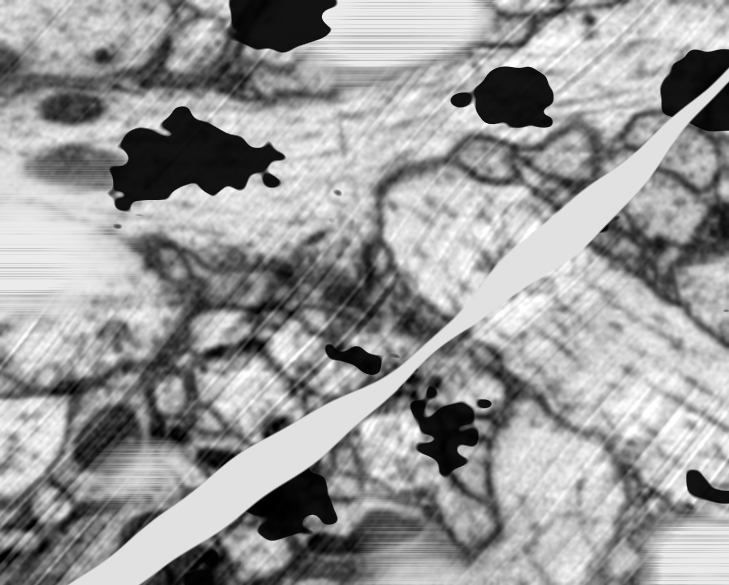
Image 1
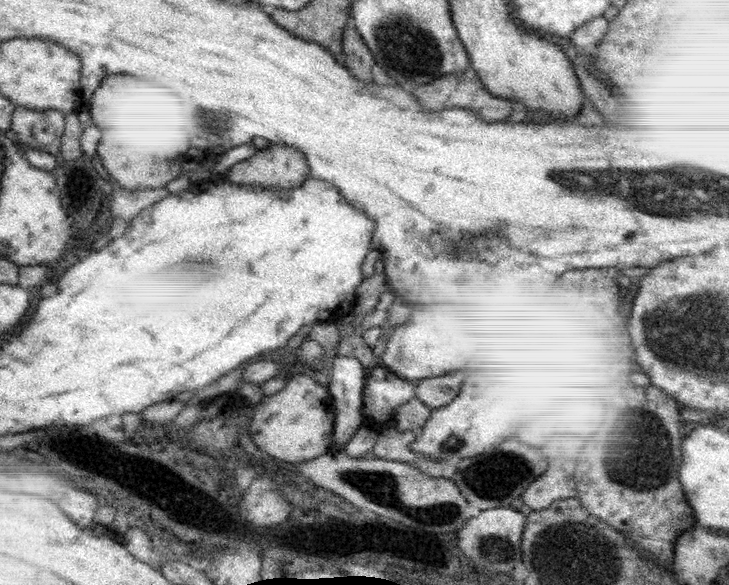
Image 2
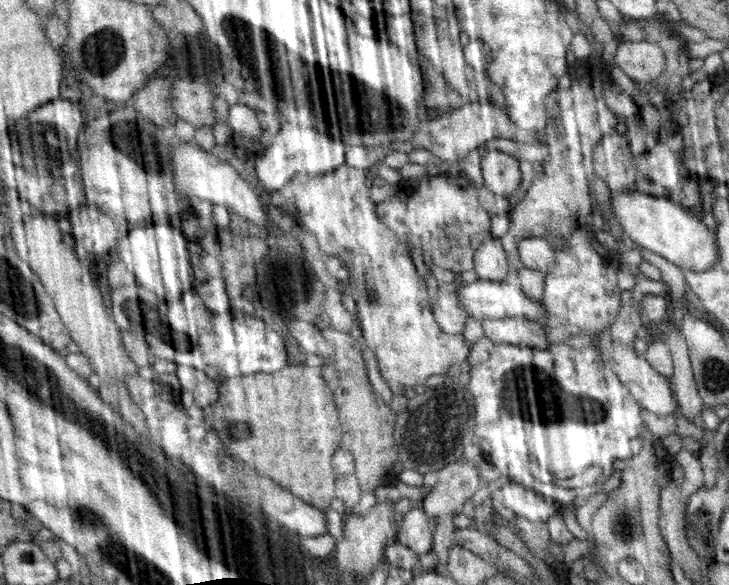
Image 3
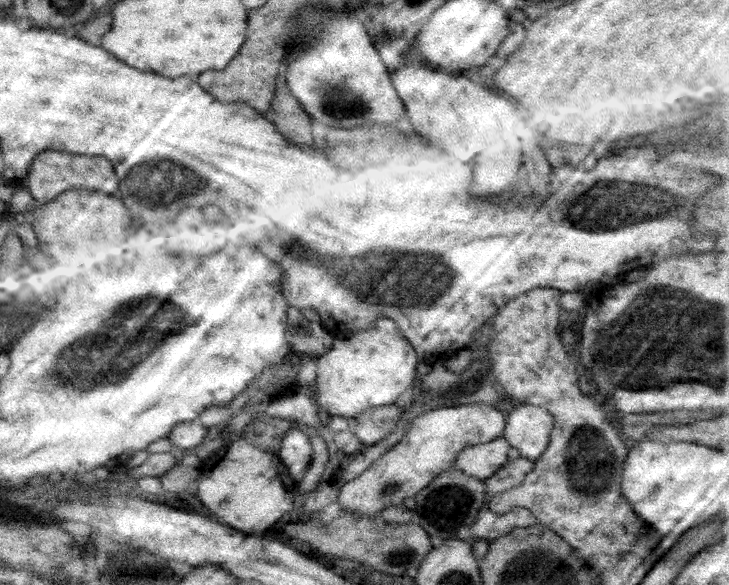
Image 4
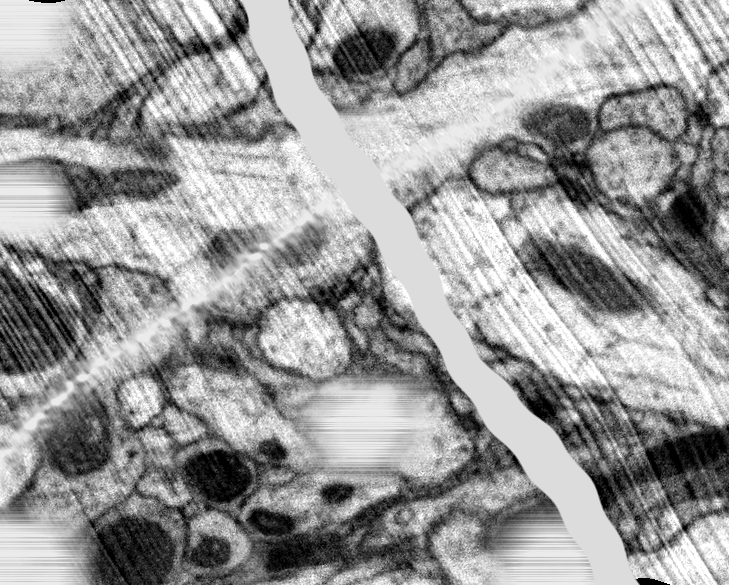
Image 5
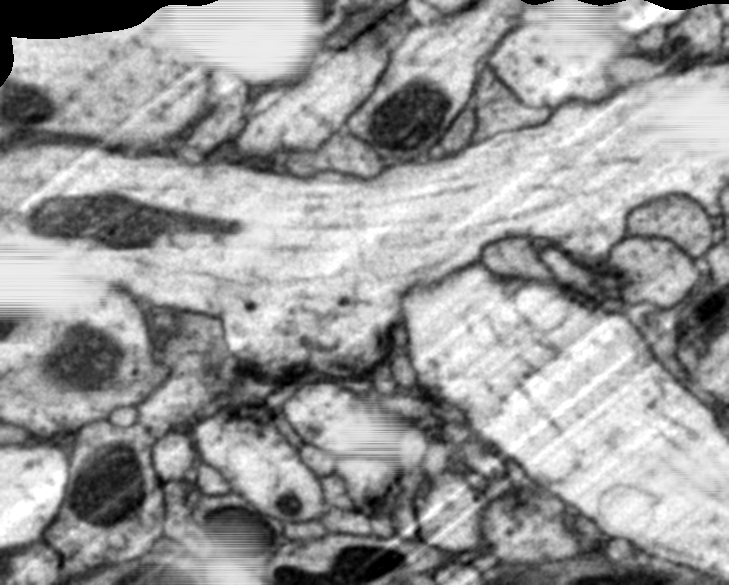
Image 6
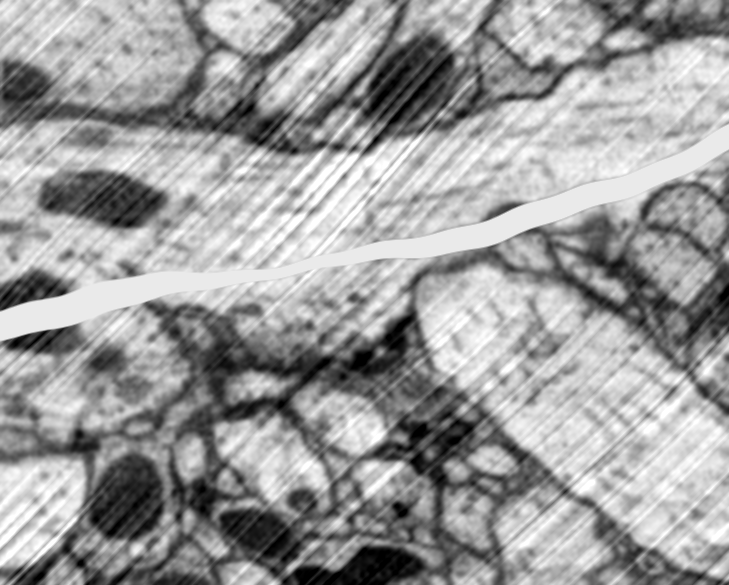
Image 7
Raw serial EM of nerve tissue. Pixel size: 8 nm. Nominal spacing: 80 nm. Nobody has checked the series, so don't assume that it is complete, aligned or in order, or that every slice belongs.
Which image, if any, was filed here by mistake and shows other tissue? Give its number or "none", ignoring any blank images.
3

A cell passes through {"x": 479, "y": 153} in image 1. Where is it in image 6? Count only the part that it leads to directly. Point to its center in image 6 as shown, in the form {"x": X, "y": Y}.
{"x": 514, "y": 258}

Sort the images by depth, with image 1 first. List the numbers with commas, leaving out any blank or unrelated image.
1, 7, 6, 2, 5, 4

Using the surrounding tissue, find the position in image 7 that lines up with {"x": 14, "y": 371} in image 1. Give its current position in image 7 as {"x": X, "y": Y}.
{"x": 30, "y": 425}

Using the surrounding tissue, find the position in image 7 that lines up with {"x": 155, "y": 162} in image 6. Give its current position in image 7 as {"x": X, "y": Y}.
{"x": 159, "y": 139}

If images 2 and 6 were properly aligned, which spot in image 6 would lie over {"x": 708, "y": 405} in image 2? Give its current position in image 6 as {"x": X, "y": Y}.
{"x": 49, "y": 425}

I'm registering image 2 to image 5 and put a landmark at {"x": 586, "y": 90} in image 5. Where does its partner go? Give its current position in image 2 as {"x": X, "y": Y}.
{"x": 194, "y": 87}

